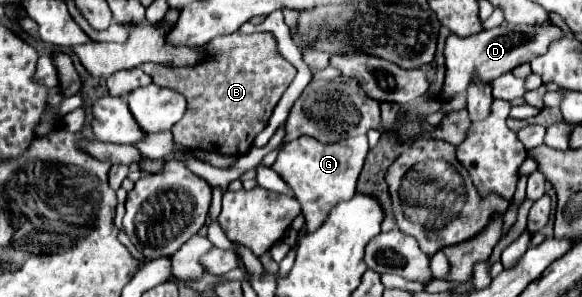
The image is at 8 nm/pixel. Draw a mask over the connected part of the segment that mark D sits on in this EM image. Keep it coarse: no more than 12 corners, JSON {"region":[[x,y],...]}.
{"region":[[551,20],[459,38],[451,34],[445,94],[477,74],[495,80],[545,54],[565,32]]}

